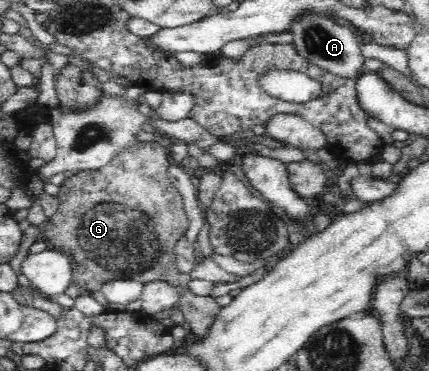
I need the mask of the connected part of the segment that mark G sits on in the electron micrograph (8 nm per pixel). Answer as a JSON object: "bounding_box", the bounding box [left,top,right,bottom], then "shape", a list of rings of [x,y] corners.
{"bounding_box":[41,141,221,338],"shape":[[[136,141],[131,143],[129,146],[121,149],[118,155],[114,155],[112,159],[110,159],[110,163],[104,165],[104,167],[100,167],[100,169],[94,170],[82,170],[76,175],[72,177],[68,177],[65,181],[60,185],[59,193],[56,196],[59,201],[59,206],[54,215],[51,215],[45,222],[41,225],[41,236],[53,245],[52,249],[56,251],[60,251],[69,255],[74,262],[73,267],[73,283],[75,283],[82,292],[92,293],[97,292],[104,285],[104,283],[108,283],[108,281],[114,281],[118,279],[127,279],[132,281],[139,281],[142,284],[150,283],[150,281],[162,281],[166,282],[168,285],[175,287],[177,292],[180,295],[180,302],[178,304],[180,311],[182,311],[185,321],[188,321],[190,324],[190,331],[194,333],[194,335],[201,338],[206,332],[207,327],[210,327],[211,321],[215,318],[215,315],[220,312],[221,307],[218,306],[215,299],[210,296],[196,296],[193,293],[188,291],[187,285],[191,280],[189,275],[182,275],[178,273],[178,270],[173,266],[173,259],[171,259],[171,249],[175,244],[175,239],[178,239],[178,236],[184,236],[186,233],[186,229],[188,229],[189,221],[186,213],[184,212],[183,203],[182,203],[182,195],[170,184],[170,180],[168,178],[168,168],[170,167],[170,154],[168,151],[158,142],[148,141],[141,142]]]}

